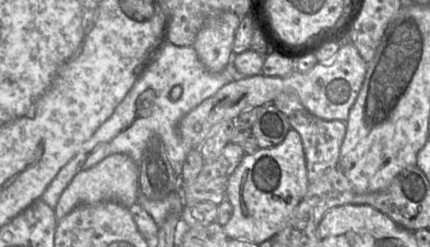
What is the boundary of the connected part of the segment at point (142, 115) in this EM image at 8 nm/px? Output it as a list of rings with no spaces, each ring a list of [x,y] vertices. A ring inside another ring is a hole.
[[[166,42],[117,105],[113,114],[59,170],[40,199],[54,210],[61,194],[79,172],[92,168],[112,154],[125,154],[139,167],[146,143],[154,135],[162,140],[175,174],[181,176],[185,158],[192,148],[185,144],[178,134],[179,121],[203,101],[215,95],[224,85],[244,77],[247,76],[239,74],[232,65],[221,72],[211,72],[200,61],[192,46],[181,47]],[[175,86],[181,86],[182,93],[178,99],[173,100],[170,92]]]

